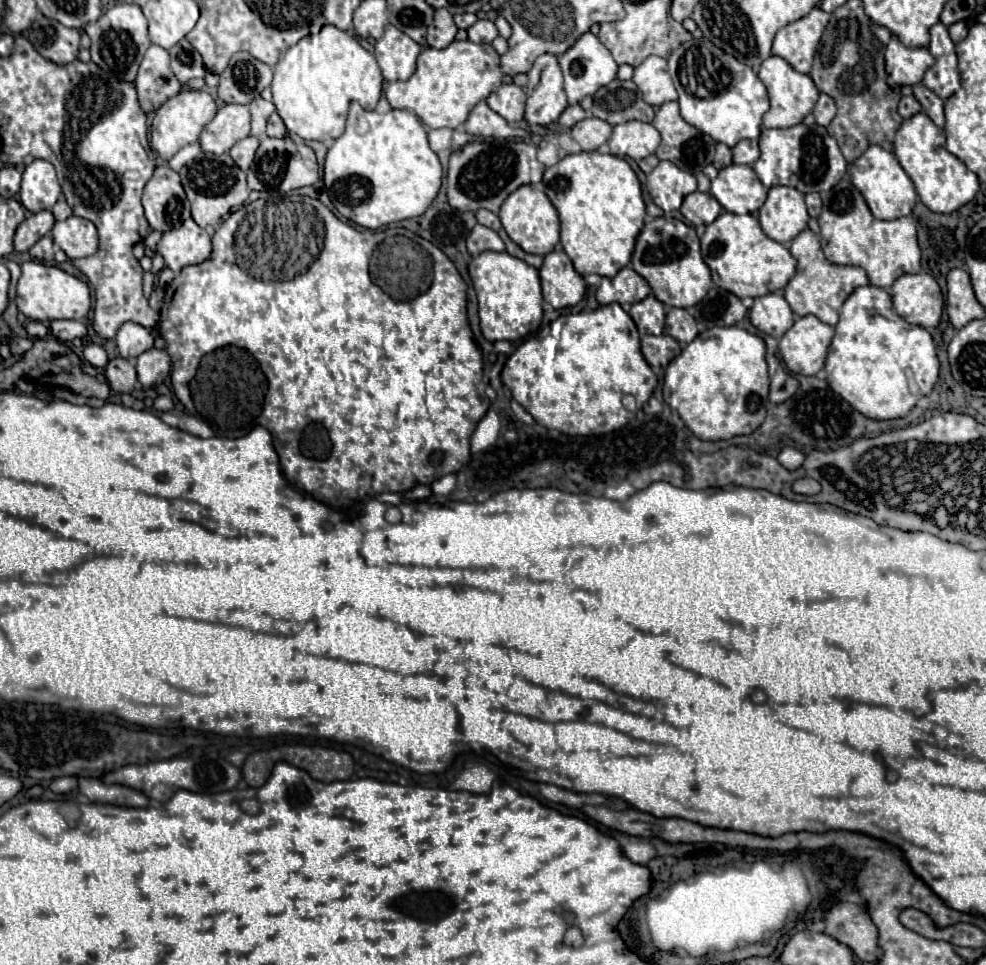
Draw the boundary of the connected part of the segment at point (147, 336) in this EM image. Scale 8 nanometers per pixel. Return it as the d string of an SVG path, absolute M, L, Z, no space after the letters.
M125 322L115 336L117 350L123 358L137 358L145 350L153 348L153 340L155 340L155 330L135 322Z

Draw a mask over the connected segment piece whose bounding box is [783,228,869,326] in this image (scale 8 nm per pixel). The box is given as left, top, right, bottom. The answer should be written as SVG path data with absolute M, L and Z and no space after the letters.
M809 228L803 230L789 246L789 252L793 254L793 258L797 260L797 274L793 276L793 280L785 286L783 296L789 302L791 310L797 316L807 316L813 314L817 316L821 322L835 326L839 320L839 308L843 306L843 302L847 300L847 296L857 288L857 286L865 286L869 284L867 274L863 268L859 266L839 266L839 264L831 264L819 244L819 236L813 234Z

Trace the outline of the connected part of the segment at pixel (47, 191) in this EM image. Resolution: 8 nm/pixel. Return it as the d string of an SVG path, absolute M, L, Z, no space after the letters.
M33 160L23 170L21 180L21 204L29 212L51 210L61 194L61 186L55 176L55 168L47 160Z

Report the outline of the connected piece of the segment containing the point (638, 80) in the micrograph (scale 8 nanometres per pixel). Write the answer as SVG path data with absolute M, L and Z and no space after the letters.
M649 56L635 68L633 82L643 92L645 102L651 106L661 106L665 102L677 100L677 92L665 68L667 68L667 60L659 56Z

